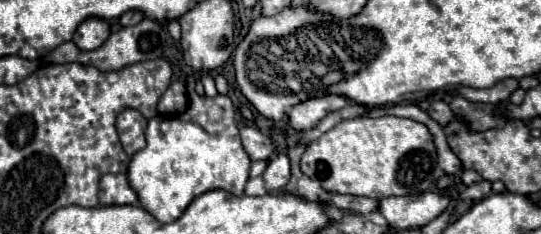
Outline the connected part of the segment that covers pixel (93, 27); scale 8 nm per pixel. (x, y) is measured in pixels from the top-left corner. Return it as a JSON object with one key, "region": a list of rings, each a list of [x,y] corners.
{"region":[[[88,17],[86,21],[82,21],[82,25],[76,29],[72,41],[84,49],[84,51],[92,51],[98,49],[98,45],[102,45],[110,35],[110,25],[106,19],[100,17]]]}

